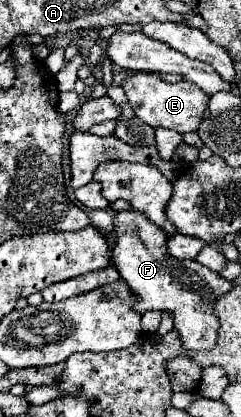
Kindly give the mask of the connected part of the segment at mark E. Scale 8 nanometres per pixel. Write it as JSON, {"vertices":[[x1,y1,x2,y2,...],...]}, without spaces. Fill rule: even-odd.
{"vertices":[[137,72,133,76,127,78,127,82,123,84,123,90,129,98,129,104,133,108,133,112,147,122,149,126,163,126,175,132,195,132,199,128,199,124,203,122,203,114,207,110,209,104,209,96,203,94,203,90,195,84,189,82,177,82,177,84,167,84,163,80,159,80,155,74,145,74,145,72]]}

